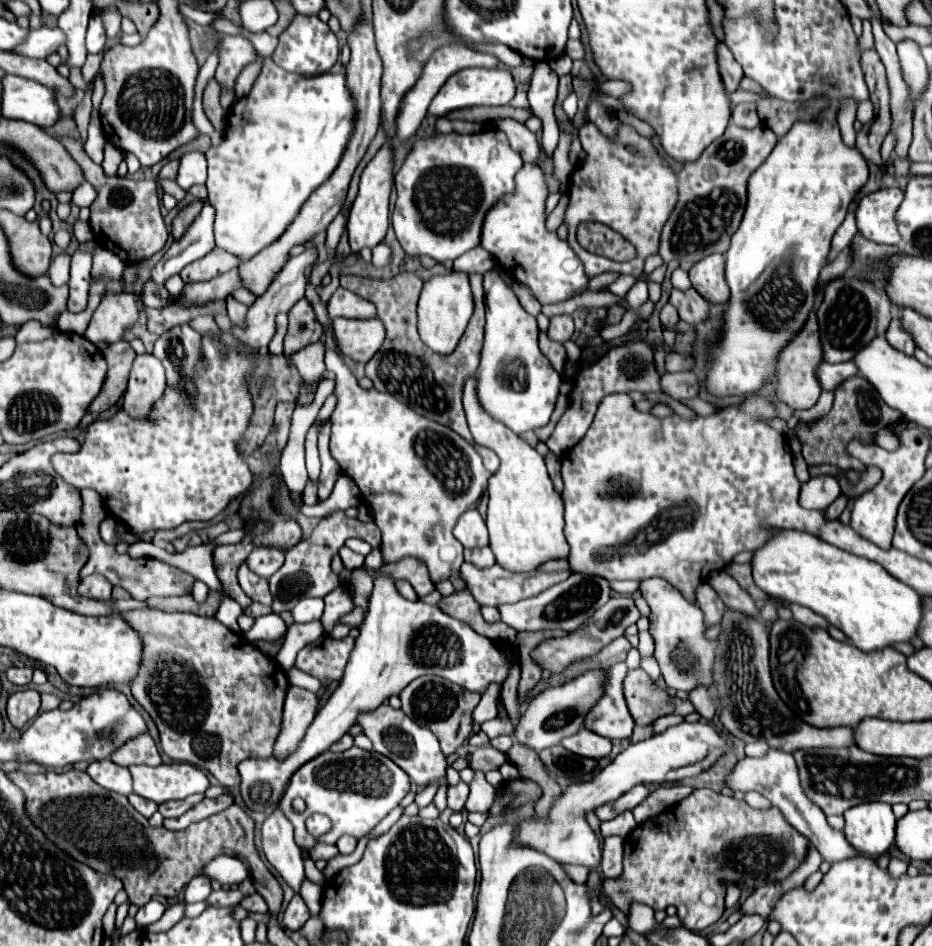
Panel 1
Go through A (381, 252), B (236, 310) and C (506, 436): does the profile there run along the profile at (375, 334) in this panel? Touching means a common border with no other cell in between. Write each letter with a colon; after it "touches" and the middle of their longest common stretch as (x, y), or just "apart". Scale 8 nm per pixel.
A: apart
B: apart
C: apart

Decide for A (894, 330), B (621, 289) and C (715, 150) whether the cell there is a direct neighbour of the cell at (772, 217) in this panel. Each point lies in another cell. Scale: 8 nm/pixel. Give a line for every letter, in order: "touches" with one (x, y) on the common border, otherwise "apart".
A: apart
B: apart
C: touches (746, 195)

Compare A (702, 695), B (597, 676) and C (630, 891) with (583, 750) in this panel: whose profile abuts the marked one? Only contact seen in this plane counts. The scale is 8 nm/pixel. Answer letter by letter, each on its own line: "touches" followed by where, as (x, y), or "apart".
A: apart
B: touches (570, 735)
C: apart

